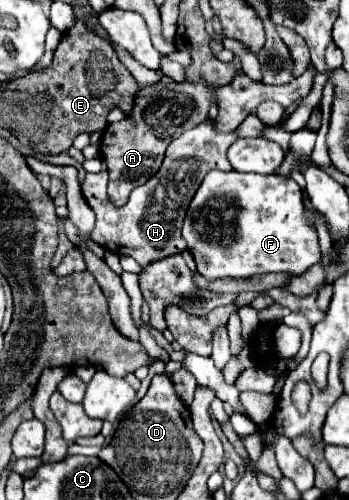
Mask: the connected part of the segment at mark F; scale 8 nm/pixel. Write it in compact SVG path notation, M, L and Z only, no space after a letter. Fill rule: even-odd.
M238 171L206 173L184 217L182 237L194 255L198 271L206 279L282 271L300 275L320 261L318 235L304 217L300 185L280 175Z

